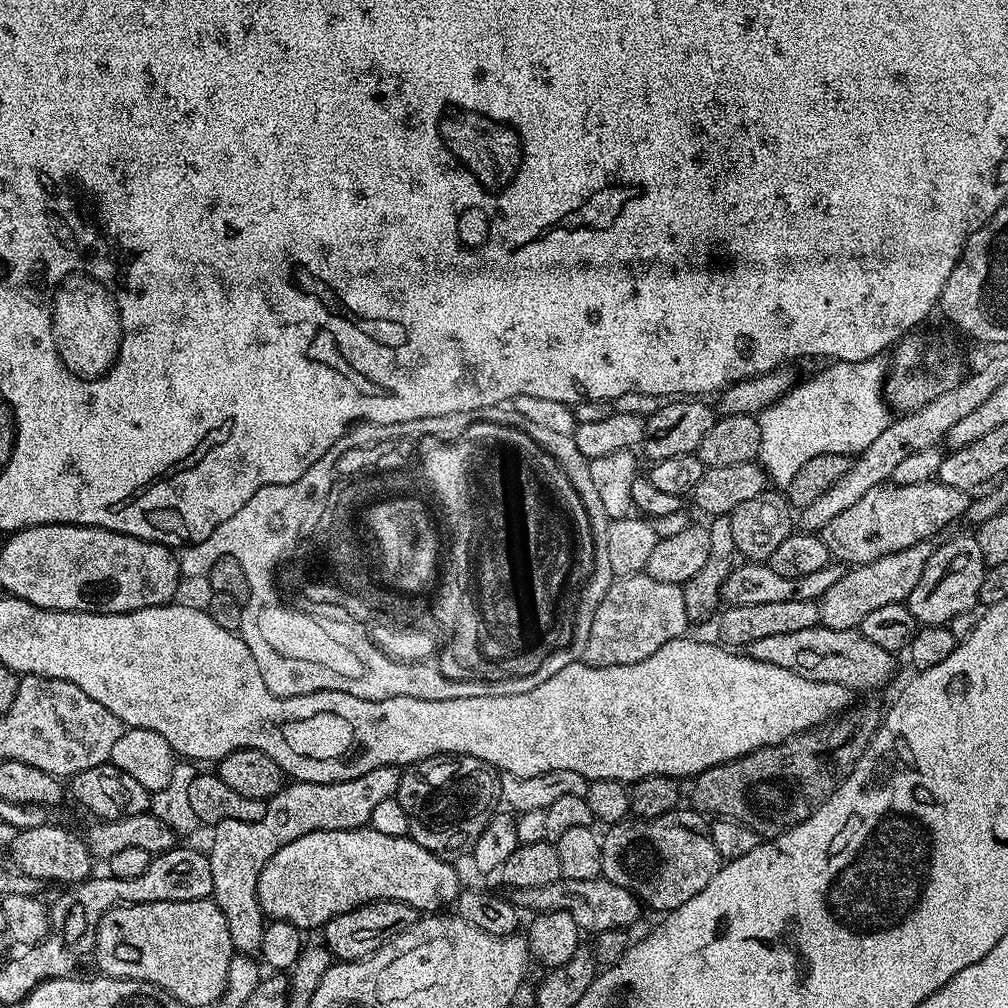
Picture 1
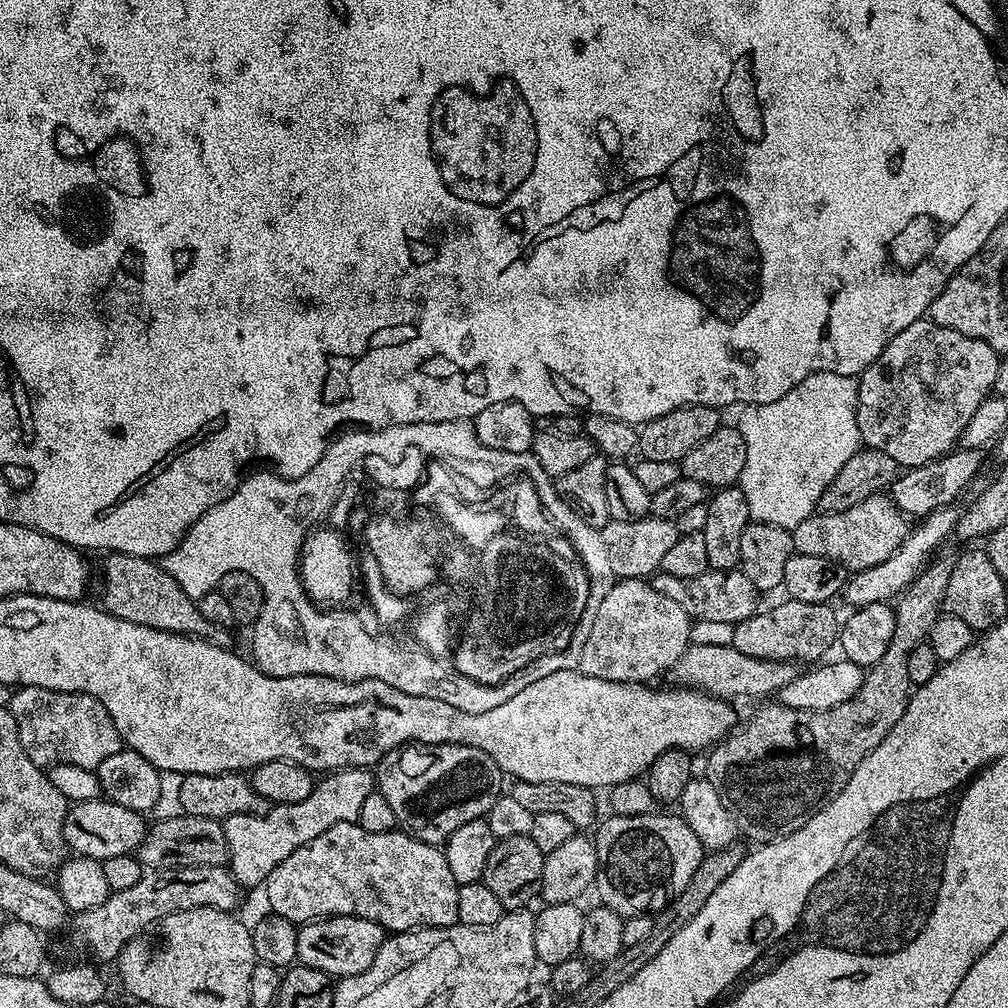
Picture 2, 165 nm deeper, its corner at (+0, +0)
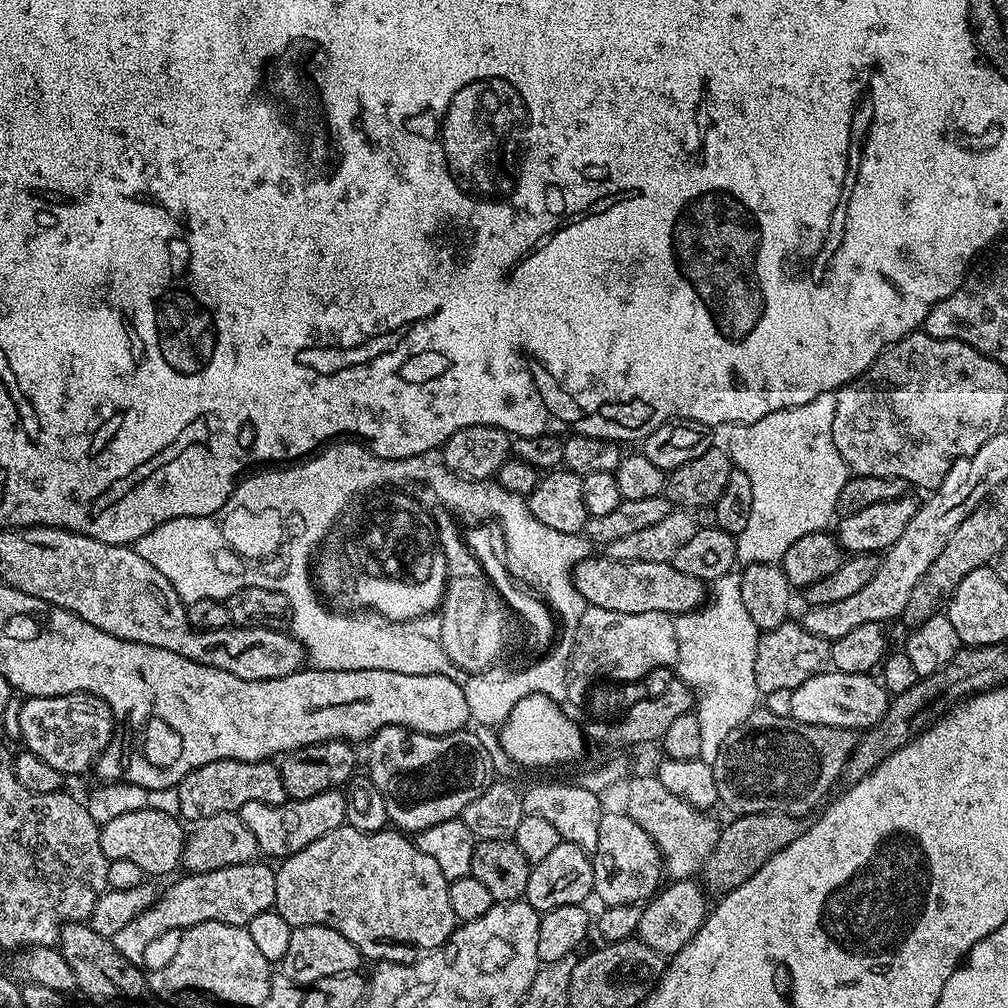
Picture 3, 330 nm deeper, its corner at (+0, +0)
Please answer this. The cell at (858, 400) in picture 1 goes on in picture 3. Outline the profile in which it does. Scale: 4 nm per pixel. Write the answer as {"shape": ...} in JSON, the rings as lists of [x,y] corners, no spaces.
{"shape":[[[827,388],[820,390],[818,394],[808,396],[805,400],[800,400],[796,404],[790,406],[782,406],[778,410],[774,410],[770,414],[760,416],[756,420],[746,420],[736,422],[731,425],[732,433],[726,439],[726,446],[732,452],[732,458],[735,467],[738,469],[739,475],[746,478],[746,482],[750,482],[750,490],[752,491],[752,501],[754,502],[754,514],[750,517],[750,527],[747,528],[746,534],[738,542],[738,552],[745,556],[745,561],[756,562],[761,558],[772,558],[775,552],[783,553],[790,546],[790,542],[794,542],[799,535],[818,526],[819,524],[827,524],[837,515],[836,503],[838,502],[838,493],[842,491],[842,485],[846,482],[846,478],[850,474],[848,463],[846,462],[846,454],[842,454],[842,450],[838,446],[838,434],[836,427],[838,426],[838,410],[840,409],[840,389]]]}

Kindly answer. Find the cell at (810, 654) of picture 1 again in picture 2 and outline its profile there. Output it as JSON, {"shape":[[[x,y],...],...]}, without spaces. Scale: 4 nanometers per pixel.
{"shape":[[[689,643],[688,648],[674,665],[675,683],[680,686],[695,686],[710,696],[733,698],[732,696],[768,696],[779,693],[798,675],[795,663],[787,660],[763,660],[742,654],[733,644],[706,645]]]}

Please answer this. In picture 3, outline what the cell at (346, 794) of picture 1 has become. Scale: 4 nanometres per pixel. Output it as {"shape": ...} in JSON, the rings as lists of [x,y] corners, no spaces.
{"shape":[[[337,790],[318,794],[305,800],[284,800],[278,806],[267,808],[258,802],[242,802],[235,809],[238,822],[250,834],[256,847],[256,856],[264,862],[279,862],[294,850],[302,850],[314,838],[322,838],[326,830],[334,830],[346,821],[346,798],[343,791]]]}

